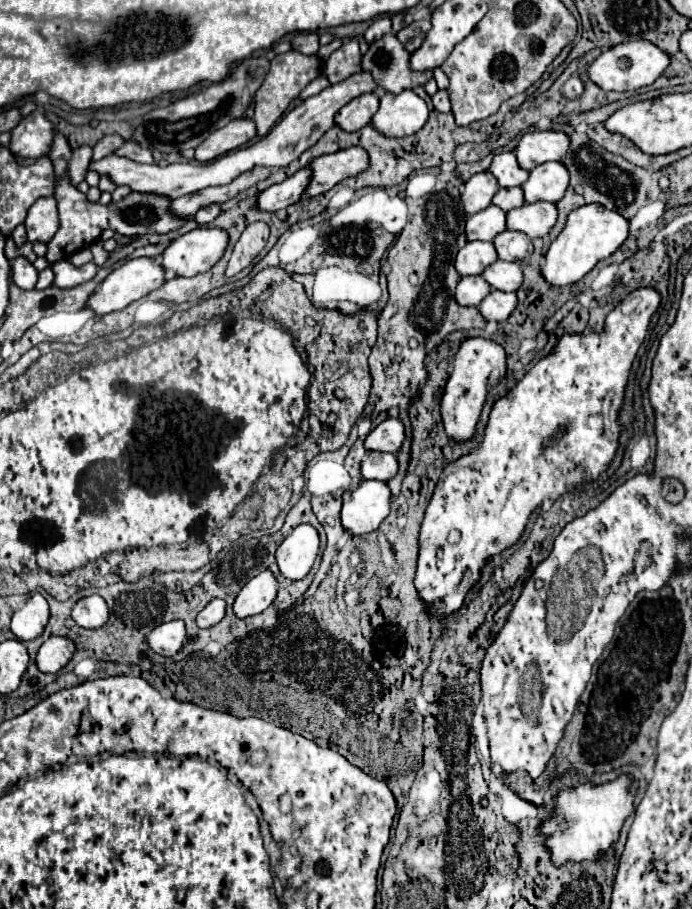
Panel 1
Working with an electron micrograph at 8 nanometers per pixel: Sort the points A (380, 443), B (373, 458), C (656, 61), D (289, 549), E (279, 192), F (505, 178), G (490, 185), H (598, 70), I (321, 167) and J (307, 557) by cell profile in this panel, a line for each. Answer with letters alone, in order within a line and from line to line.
A
B
C H
D J
E
F
G
I

